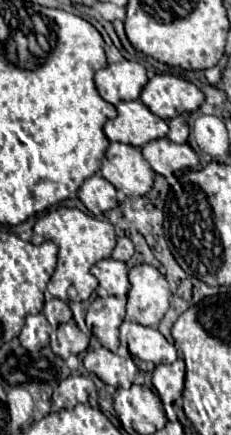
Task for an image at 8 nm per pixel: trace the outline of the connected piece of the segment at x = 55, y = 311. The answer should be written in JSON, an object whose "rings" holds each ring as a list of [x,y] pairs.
{"rings":[[[50,298],[46,304],[44,304],[44,316],[48,318],[48,322],[52,326],[58,326],[62,322],[70,322],[72,320],[72,310],[68,308],[66,302],[58,300],[58,298]]]}

